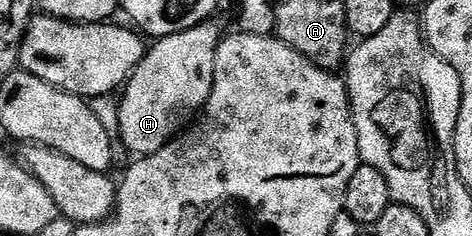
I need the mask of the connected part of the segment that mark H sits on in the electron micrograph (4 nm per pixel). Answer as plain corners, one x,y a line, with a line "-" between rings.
212,18
189,30
158,37
152,43
155,45
152,48
150,45
144,51
143,60
122,89
123,101
119,104
119,136
129,151
136,152
134,154
136,157
151,156
157,150
161,150
170,140
184,131
207,104
209,94
213,90
213,74
219,42
225,35
225,29
217,21
218,19

